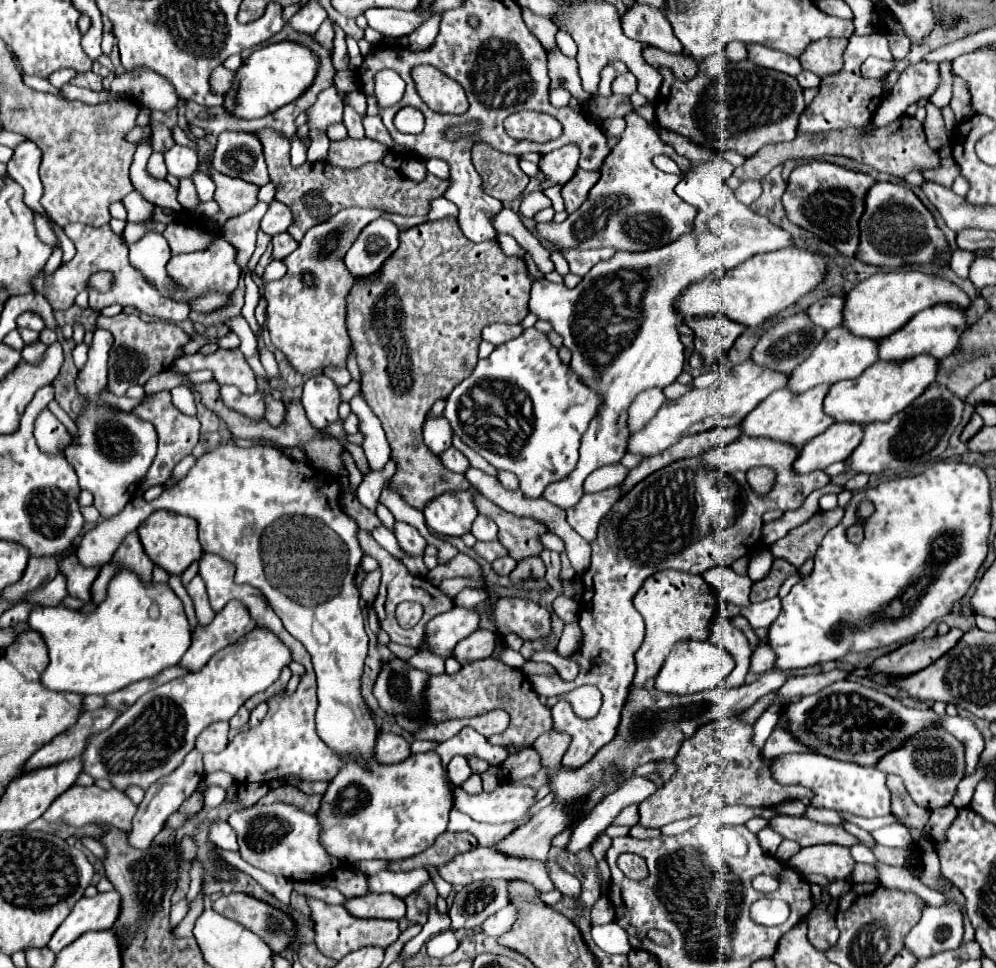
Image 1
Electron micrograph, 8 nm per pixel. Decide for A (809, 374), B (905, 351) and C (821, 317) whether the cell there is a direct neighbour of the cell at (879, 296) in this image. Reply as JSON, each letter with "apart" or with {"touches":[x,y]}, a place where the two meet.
{"A":{"touches":[858,336]},"B":{"touches":[909,320]},"C":{"touches":[842,312]}}

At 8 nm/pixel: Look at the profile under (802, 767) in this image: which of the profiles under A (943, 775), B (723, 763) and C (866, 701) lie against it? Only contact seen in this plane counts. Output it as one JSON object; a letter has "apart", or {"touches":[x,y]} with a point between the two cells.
{"A":{"touches":[880,770]},"B":{"touches":[788,785]},"C":{"touches":[843,760]}}

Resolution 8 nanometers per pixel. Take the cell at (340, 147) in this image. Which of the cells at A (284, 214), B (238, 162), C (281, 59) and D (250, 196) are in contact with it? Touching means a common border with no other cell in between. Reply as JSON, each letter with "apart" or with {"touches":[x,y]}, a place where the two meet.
{"A":"apart","B":"apart","C":"apart","D":"apart"}

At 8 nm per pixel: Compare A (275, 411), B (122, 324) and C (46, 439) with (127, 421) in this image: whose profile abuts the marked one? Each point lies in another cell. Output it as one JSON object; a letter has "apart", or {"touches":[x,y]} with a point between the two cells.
{"A":"apart","B":{"touches":[109,354]},"C":{"touches":[64,446]}}

